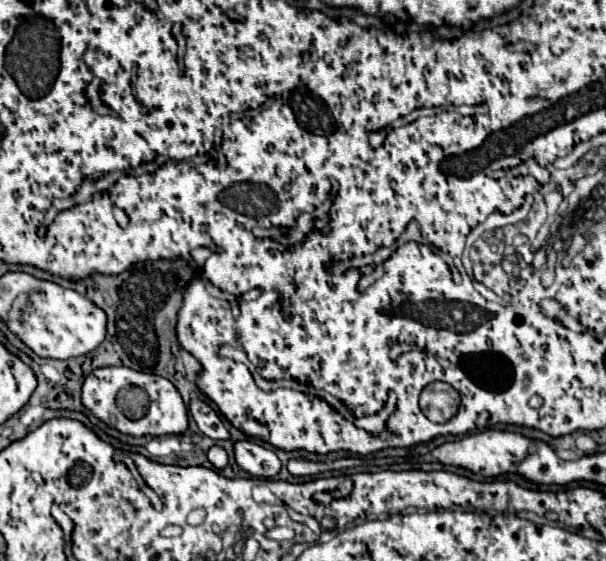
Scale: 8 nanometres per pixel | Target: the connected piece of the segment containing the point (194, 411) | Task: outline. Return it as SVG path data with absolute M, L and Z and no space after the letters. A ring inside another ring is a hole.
M192 400L190 402L190 414L194 416L198 428L202 430L202 434L206 434L212 440L226 440L226 428L222 424L222 420L218 418L218 414L204 402L200 400Z

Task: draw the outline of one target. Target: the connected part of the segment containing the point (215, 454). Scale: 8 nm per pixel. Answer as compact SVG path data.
M212 446L212 448L208 450L208 460L210 460L210 464L212 464L216 470L222 470L228 464L228 454L224 448Z

